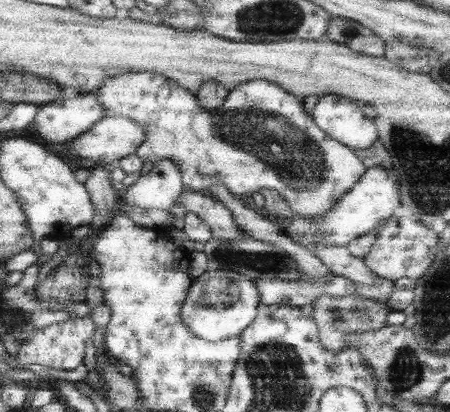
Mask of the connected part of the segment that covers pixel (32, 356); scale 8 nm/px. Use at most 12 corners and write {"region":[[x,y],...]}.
{"region":[[92,316],[51,323],[18,349],[23,366],[73,371],[86,363]]}

